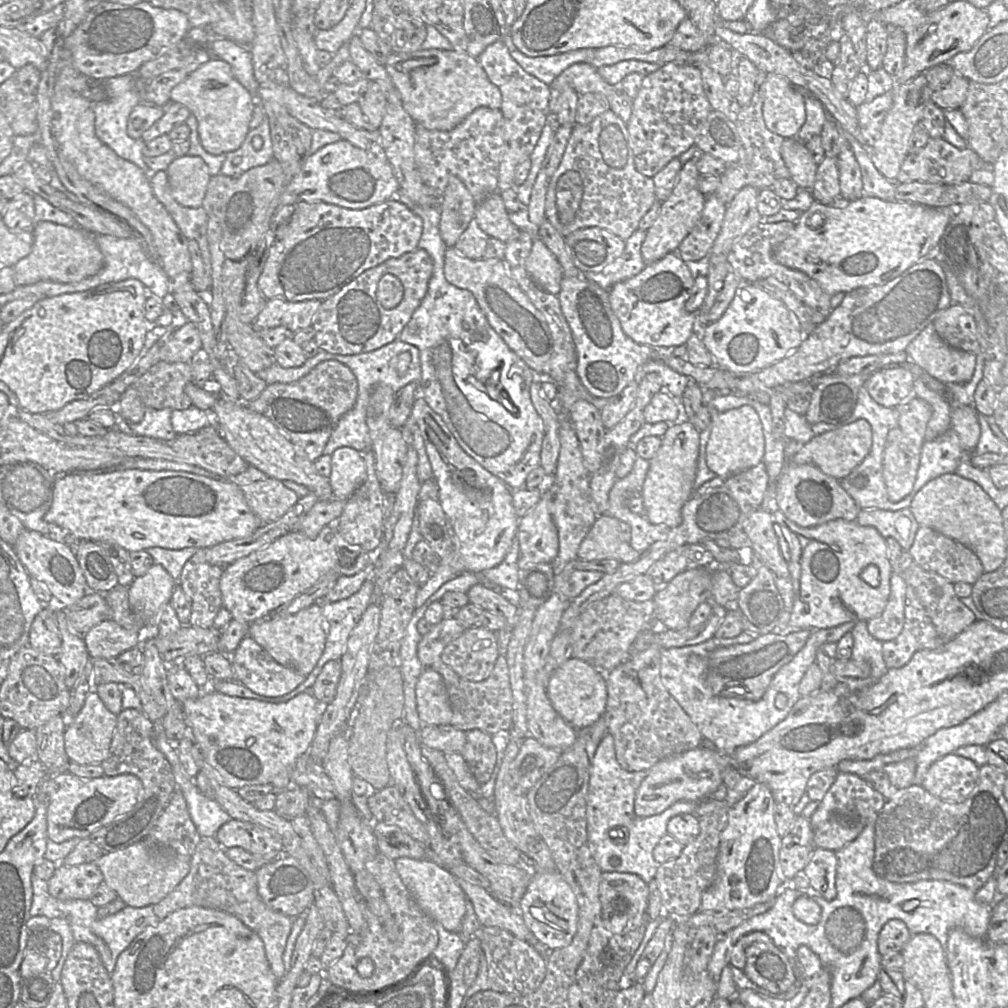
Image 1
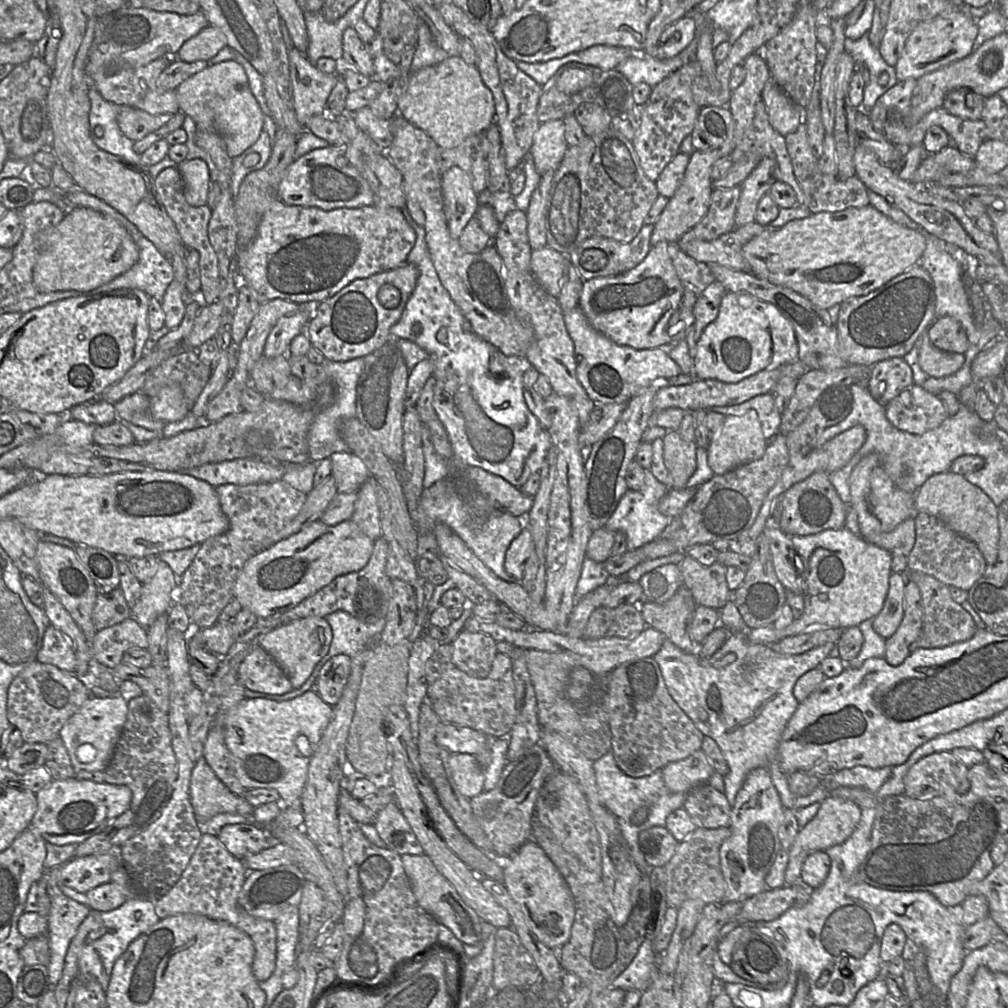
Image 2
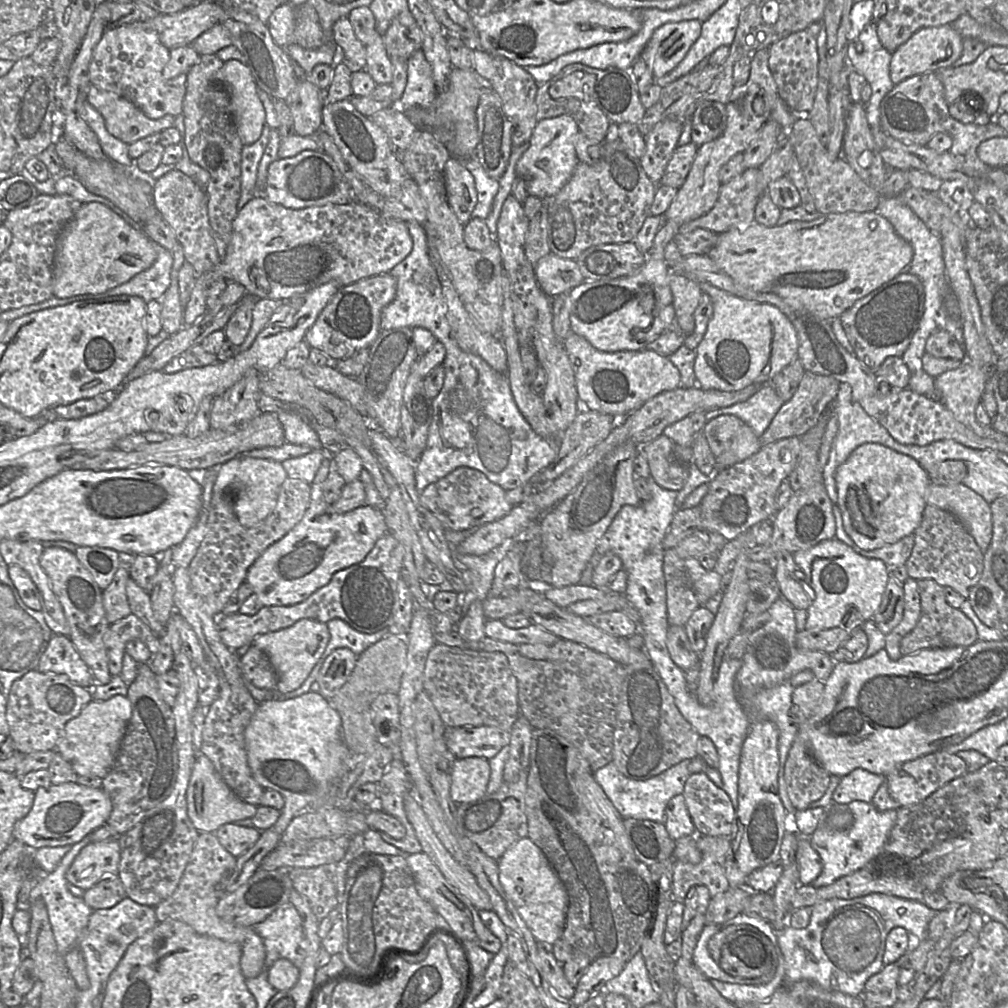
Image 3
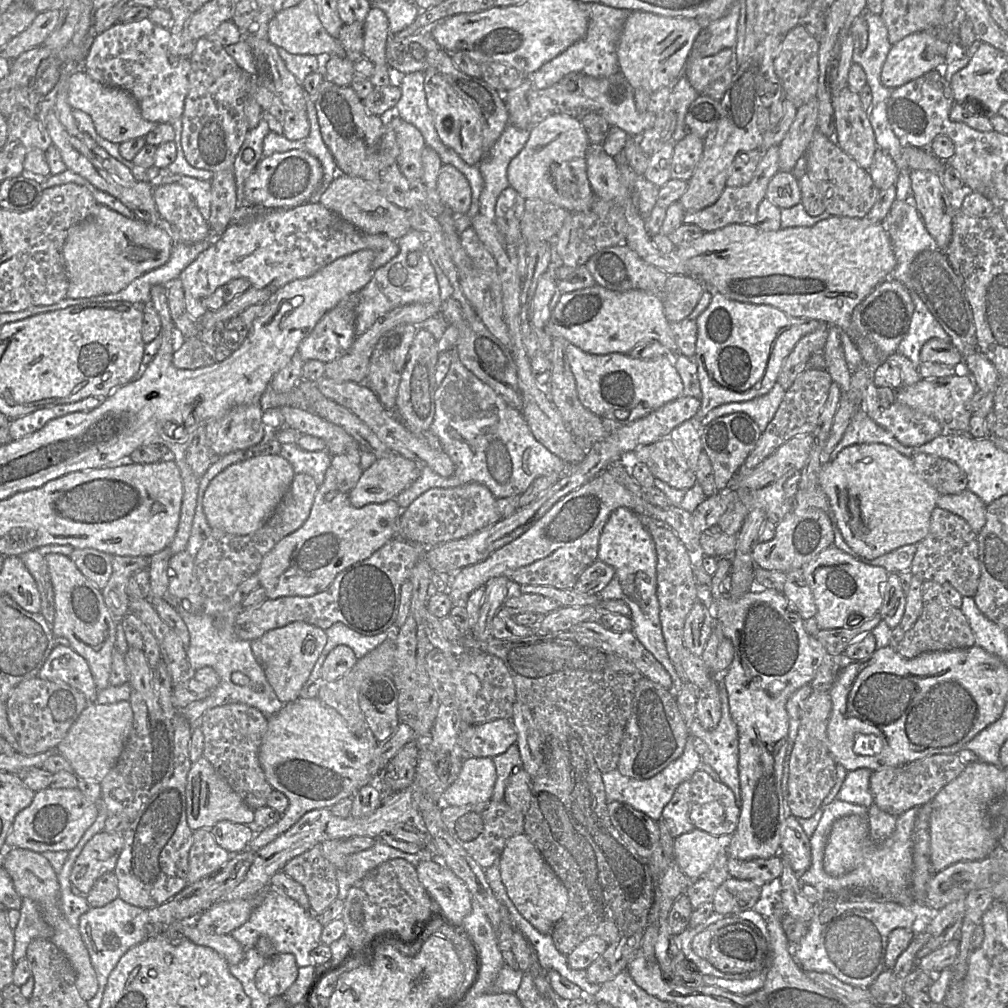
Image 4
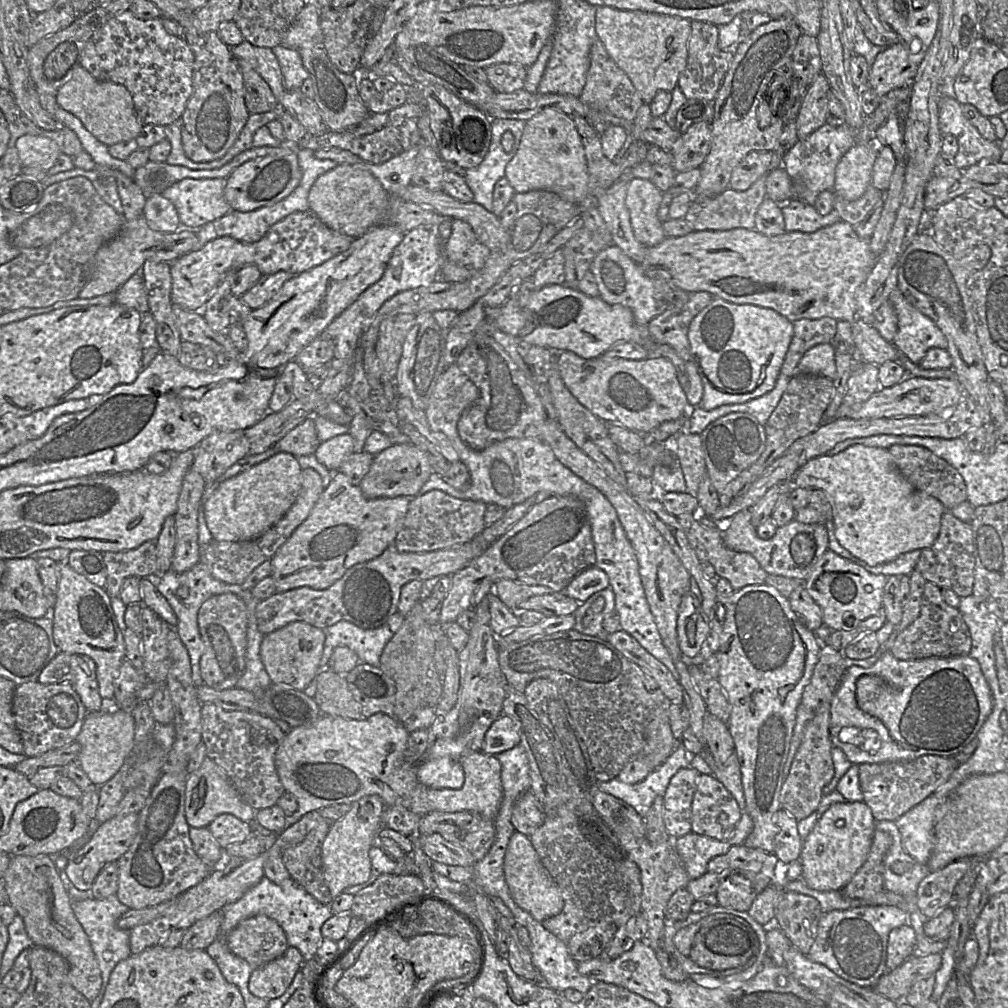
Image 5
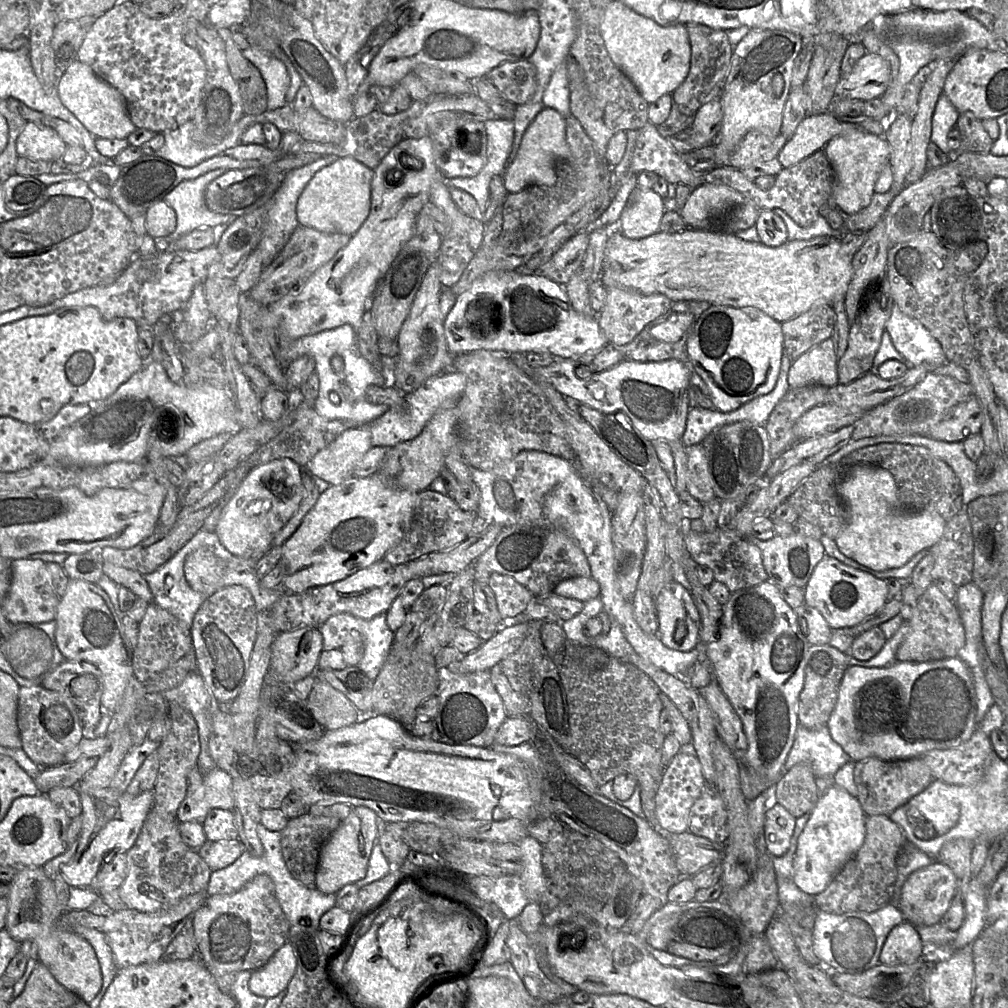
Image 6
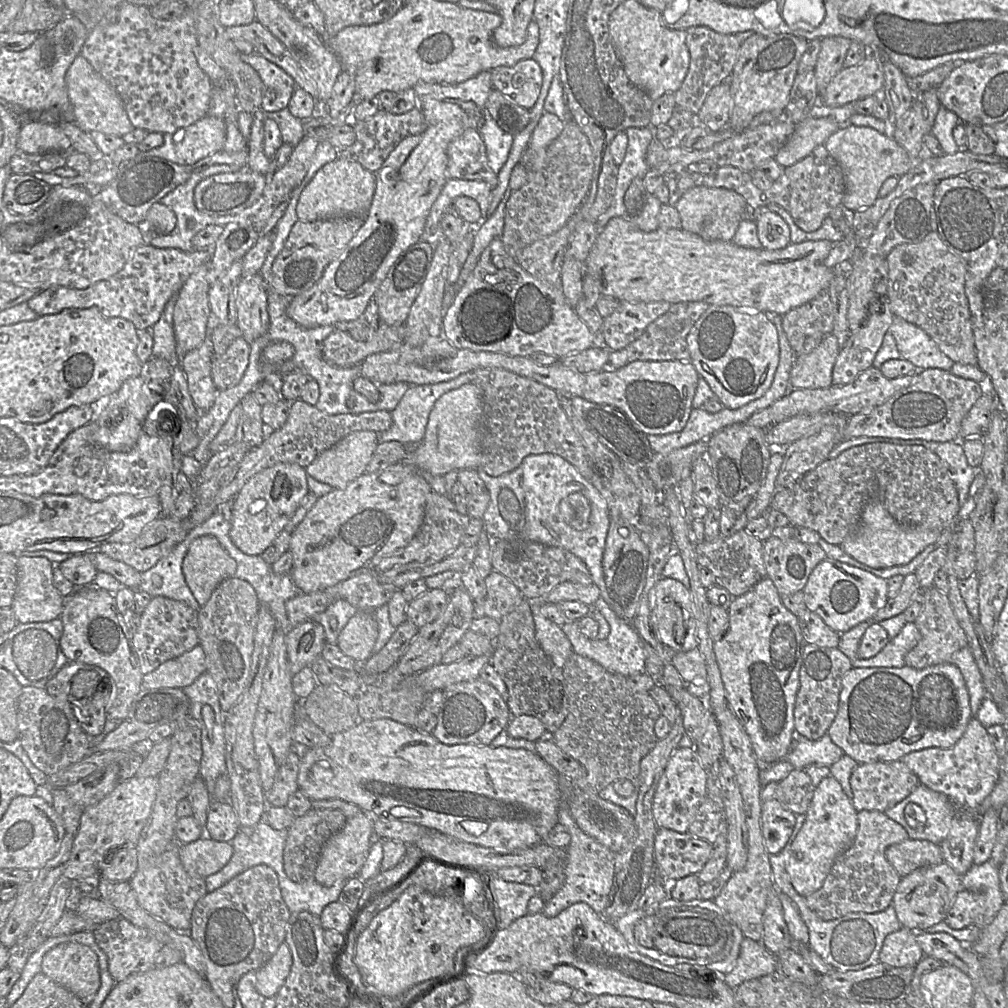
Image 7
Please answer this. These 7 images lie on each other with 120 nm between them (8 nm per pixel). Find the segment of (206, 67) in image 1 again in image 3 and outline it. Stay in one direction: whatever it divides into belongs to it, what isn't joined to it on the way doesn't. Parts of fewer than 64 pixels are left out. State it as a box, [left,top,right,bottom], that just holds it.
[215,59,265,144]

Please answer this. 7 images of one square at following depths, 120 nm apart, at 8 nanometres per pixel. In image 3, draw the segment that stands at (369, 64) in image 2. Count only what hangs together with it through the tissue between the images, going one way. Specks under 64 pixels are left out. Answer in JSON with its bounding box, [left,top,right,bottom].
[333,17,366,69]

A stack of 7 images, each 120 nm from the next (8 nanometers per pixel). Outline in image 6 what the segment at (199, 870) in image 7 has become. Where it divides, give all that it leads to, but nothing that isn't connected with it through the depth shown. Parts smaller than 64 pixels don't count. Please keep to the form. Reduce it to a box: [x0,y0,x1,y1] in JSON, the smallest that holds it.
[197,840,246,871]

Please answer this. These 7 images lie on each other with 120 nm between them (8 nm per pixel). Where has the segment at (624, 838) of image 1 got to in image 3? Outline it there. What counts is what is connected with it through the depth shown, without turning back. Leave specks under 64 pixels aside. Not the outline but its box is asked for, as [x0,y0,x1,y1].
[594,760,690,825]

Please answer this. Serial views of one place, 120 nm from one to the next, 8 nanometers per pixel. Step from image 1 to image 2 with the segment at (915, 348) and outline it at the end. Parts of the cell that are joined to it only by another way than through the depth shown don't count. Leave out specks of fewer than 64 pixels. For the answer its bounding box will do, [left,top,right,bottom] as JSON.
[918,333,965,377]

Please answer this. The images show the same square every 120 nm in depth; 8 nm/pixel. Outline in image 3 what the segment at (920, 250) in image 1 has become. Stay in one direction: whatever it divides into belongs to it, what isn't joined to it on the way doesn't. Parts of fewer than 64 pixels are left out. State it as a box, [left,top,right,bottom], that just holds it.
[708,211,913,320]

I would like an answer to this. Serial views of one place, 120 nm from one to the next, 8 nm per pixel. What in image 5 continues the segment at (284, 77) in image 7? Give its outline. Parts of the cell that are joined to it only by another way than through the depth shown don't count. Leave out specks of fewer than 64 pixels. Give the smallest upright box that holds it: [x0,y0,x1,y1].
[231,39,285,103]

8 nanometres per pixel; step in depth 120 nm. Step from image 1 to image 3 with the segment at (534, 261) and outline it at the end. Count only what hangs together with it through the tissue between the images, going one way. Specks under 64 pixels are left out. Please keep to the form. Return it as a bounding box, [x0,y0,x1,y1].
[534,253,585,297]

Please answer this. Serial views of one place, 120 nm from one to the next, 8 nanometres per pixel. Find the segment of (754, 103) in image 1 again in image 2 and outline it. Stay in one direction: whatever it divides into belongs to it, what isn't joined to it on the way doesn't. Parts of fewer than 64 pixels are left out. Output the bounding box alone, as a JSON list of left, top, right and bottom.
[730,99,805,204]

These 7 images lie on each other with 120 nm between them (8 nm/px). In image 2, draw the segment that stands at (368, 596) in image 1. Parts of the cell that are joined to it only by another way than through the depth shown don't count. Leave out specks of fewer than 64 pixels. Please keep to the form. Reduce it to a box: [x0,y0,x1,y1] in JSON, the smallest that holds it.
[270,610,385,701]

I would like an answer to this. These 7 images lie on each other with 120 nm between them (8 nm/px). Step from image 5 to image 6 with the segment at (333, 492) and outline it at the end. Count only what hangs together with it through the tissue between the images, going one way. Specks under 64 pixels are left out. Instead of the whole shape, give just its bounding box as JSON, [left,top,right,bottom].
[281,474,418,593]

